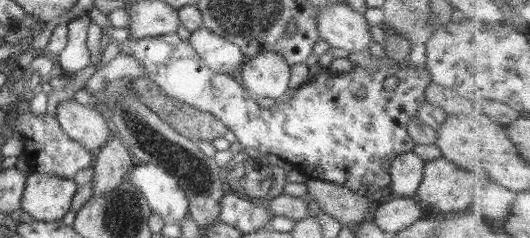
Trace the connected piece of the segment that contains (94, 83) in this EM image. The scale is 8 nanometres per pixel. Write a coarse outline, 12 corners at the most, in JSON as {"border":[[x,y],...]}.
{"border":[[130,55],[98,66],[86,91],[99,94],[108,83],[146,75]]}

